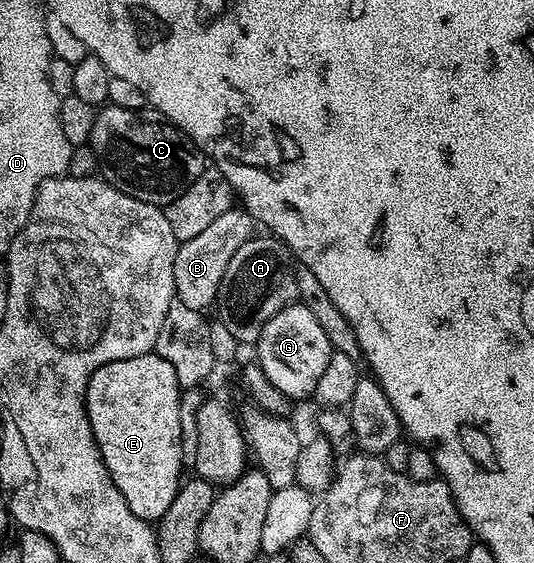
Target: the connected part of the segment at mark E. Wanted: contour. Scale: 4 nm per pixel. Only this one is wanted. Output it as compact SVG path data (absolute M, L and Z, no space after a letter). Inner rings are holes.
M155 353L111 361L95 369L87 385L85 408L91 421L91 433L99 445L99 453L107 465L111 481L115 481L119 493L123 493L123 501L127 501L131 513L140 519L160 521L167 509L171 509L171 501L175 501L175 493L183 482L183 449L179 425L182 390L175 377L175 368Z

